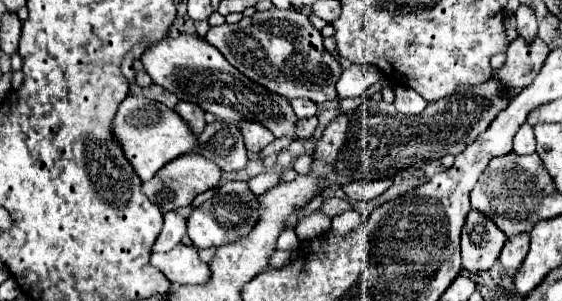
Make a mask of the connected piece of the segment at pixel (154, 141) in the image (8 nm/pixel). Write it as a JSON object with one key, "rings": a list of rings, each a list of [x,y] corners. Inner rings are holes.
{"rings":[[[126,96],[122,100],[122,104],[118,106],[118,112],[114,116],[112,134],[114,134],[116,142],[122,146],[126,160],[132,162],[134,172],[140,176],[142,182],[150,180],[170,160],[182,156],[182,154],[194,152],[198,146],[196,136],[174,110],[168,110],[166,106],[152,102],[148,98],[142,98],[142,96]]]}

